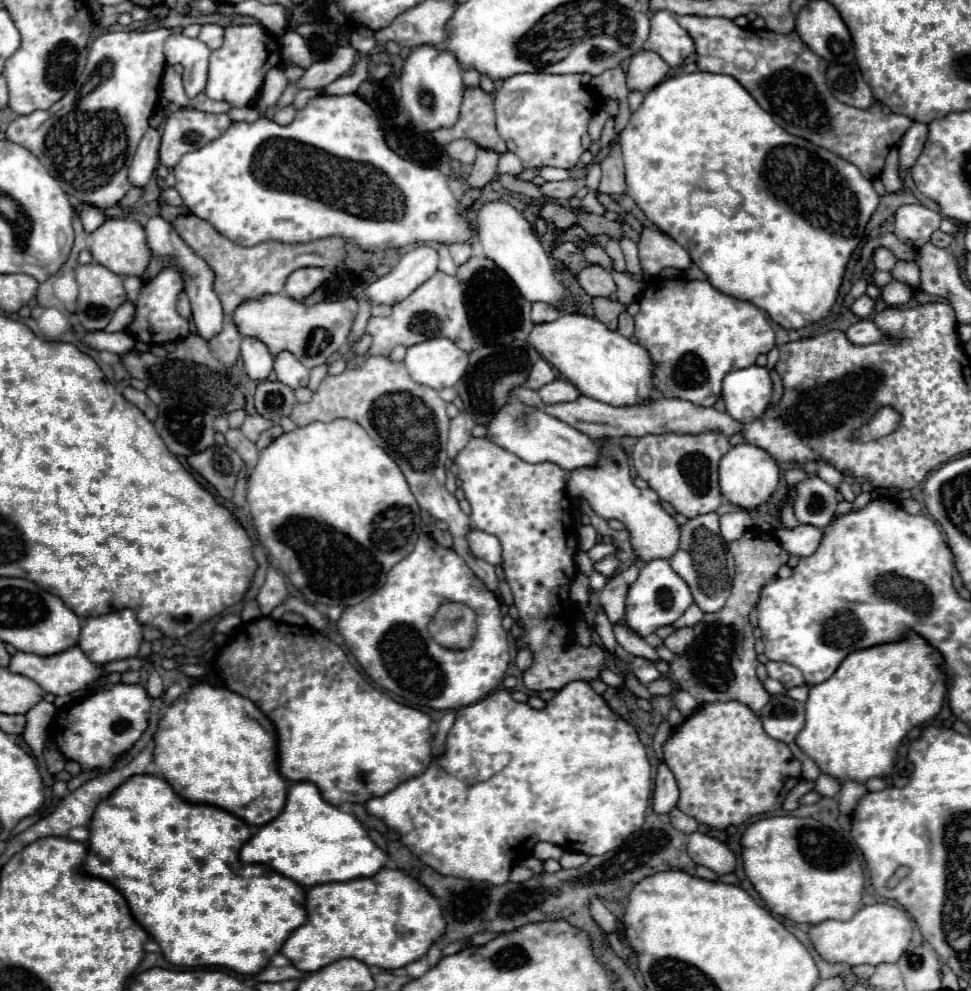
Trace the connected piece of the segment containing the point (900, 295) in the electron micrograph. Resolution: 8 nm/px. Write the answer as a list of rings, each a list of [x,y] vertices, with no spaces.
[[[891,280],[885,288],[883,288],[883,300],[889,306],[903,306],[907,302],[911,302],[913,298],[913,288],[905,282],[899,280]]]

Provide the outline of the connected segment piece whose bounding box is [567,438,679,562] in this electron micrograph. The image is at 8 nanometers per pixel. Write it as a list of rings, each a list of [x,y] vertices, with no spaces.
[[[609,438],[597,440],[599,444],[599,460],[593,466],[575,468],[567,480],[567,494],[571,498],[583,498],[601,518],[617,518],[621,520],[629,534],[639,560],[649,562],[653,558],[669,558],[677,550],[679,544],[679,526],[675,520],[663,512],[659,504],[659,496],[653,490],[639,490],[633,484],[629,474],[627,452],[621,444],[613,444]]]

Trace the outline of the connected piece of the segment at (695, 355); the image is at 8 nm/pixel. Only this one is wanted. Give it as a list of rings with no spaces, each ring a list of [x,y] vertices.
[[[655,280],[647,284],[639,304],[641,310],[635,316],[635,338],[639,346],[649,352],[655,366],[653,386],[665,398],[681,398],[695,406],[711,408],[721,396],[721,380],[727,372],[753,366],[759,354],[767,354],[775,346],[775,332],[767,314],[755,304],[719,292],[709,280]]]

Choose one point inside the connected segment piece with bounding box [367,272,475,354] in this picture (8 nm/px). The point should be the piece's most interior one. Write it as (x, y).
(435, 310)

